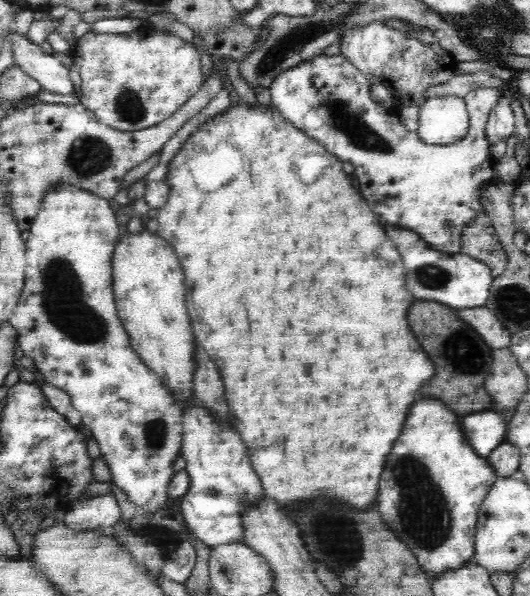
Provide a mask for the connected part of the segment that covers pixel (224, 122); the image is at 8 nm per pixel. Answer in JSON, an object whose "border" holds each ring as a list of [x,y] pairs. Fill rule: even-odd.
{"border":[[[238,99],[231,102],[227,109],[205,119],[167,163],[164,180],[169,184],[168,200],[156,214],[155,234],[175,247],[185,271],[187,311],[194,341],[203,347],[207,356],[211,355],[209,358],[215,359],[215,365],[219,367],[231,415],[239,419],[235,427],[239,427],[239,433],[243,435],[243,443],[247,445],[253,469],[260,477],[266,497],[288,509],[305,501],[311,503],[319,495],[345,501],[357,511],[371,507],[377,497],[379,473],[387,453],[399,437],[407,409],[415,401],[419,385],[434,375],[433,362],[415,341],[405,319],[409,305],[415,300],[405,287],[402,258],[395,251],[395,245],[387,239],[387,233],[379,225],[375,213],[369,209],[365,199],[357,195],[357,189],[347,179],[345,171],[341,171],[341,163],[343,161],[333,157],[329,151],[323,151],[319,143],[311,143],[311,139],[285,119],[272,103],[263,107],[257,101],[249,104]]]}

